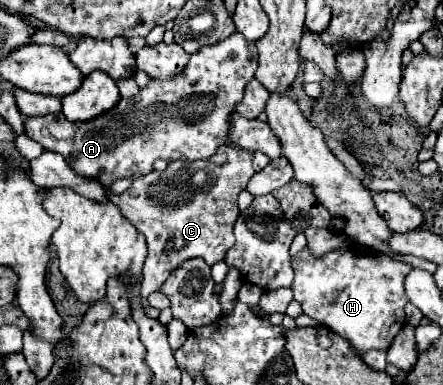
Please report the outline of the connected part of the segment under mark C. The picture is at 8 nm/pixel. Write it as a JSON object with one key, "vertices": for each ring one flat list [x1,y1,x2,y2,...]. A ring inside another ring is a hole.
{"vertices":[[225,145,213,159,203,159,197,163,169,163,165,173,149,173,145,179,133,181,133,185,121,193,109,193,109,199,121,209,121,213,145,235,149,255,143,267,141,297,147,315,159,317,147,305,147,295,157,291,177,263,193,257,203,257,209,265,221,261,225,253,233,247,233,225,239,217,237,197,247,187,255,169,251,165,253,153]]}

